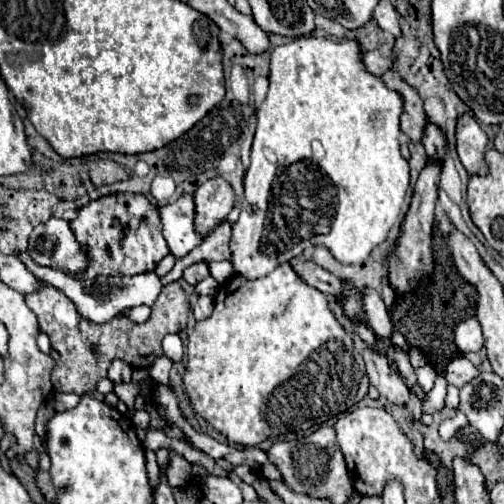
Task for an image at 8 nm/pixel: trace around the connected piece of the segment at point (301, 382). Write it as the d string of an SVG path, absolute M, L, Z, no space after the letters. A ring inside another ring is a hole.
M289 263L279 265L275 271L271 271L265 277L259 277L255 281L245 281L239 275L231 275L225 283L219 285L219 291L215 295L213 315L205 321L197 321L187 339L187 365L185 365L185 373L183 373L183 389L189 397L189 403L199 417L203 417L213 429L223 431L223 435L231 443L237 443L237 445L259 445L261 441L285 435L287 431L305 431L305 429L311 429L313 425L321 425L329 419L335 419L337 415L355 407L367 395L367 387L369 387L369 379L365 373L365 361L363 361L361 353L355 349L353 335L335 319L335 315L329 309L327 297L319 289L307 285L305 281L299 281L299 277L295 277L295 273L291 273ZM271 393L273 393L273 423L267 417L267 403L269 403Z

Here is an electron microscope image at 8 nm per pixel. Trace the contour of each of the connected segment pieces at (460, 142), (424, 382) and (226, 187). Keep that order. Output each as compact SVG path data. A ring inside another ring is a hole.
M461 115L457 121L457 153L469 175L487 175L485 163L487 135L471 115Z
M425 365L425 367L421 367L421 369L415 369L415 373L417 373L417 383L419 383L425 391L431 391L433 385L435 385L435 379L437 379L435 369L433 369L431 365Z
M221 179L205 181L195 193L195 231L201 235L209 235L225 221L229 211L233 209L233 189L231 185Z

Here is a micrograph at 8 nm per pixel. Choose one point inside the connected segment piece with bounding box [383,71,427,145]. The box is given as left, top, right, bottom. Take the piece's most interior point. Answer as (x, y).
(413, 121)

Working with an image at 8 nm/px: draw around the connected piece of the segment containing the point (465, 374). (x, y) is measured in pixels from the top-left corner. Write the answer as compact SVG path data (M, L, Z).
M461 355L461 357L455 357L449 361L449 365L445 369L445 379L455 387L463 387L467 381L475 379L477 373L479 373L477 367Z

